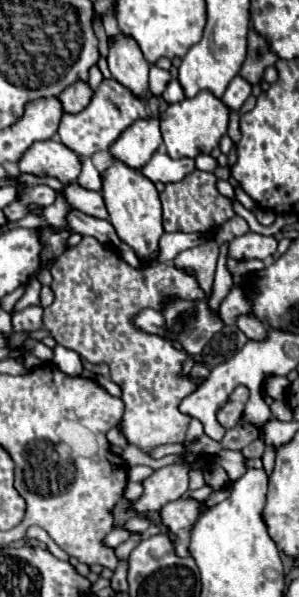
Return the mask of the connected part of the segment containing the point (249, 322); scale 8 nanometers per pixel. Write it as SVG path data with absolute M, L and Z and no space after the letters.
M239 316L237 318L237 326L251 340L263 340L265 334L267 334L267 330L263 328L263 324L259 324L259 320L255 320L253 316Z

